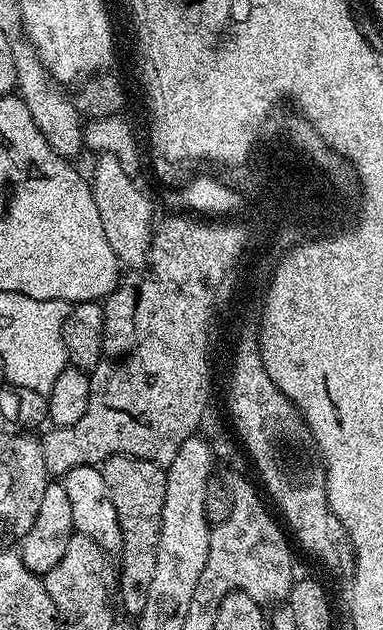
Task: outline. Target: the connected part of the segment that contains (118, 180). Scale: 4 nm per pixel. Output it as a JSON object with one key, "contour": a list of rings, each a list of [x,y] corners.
{"contour":[[[102,154],[98,157],[97,163],[93,166],[93,178],[91,174],[91,185],[95,196],[95,208],[99,208],[99,220],[103,220],[103,232],[107,236],[107,244],[115,252],[118,263],[125,266],[144,267],[149,261],[149,245],[153,243],[153,232],[155,221],[153,222],[153,206],[149,203],[149,198],[133,183],[133,178],[128,174],[126,165],[111,154]]]}

